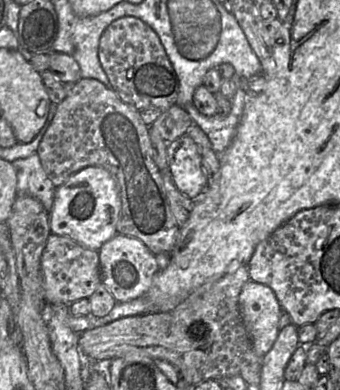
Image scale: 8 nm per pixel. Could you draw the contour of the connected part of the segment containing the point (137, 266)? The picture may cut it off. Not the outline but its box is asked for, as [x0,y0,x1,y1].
[99,234,160,302]

